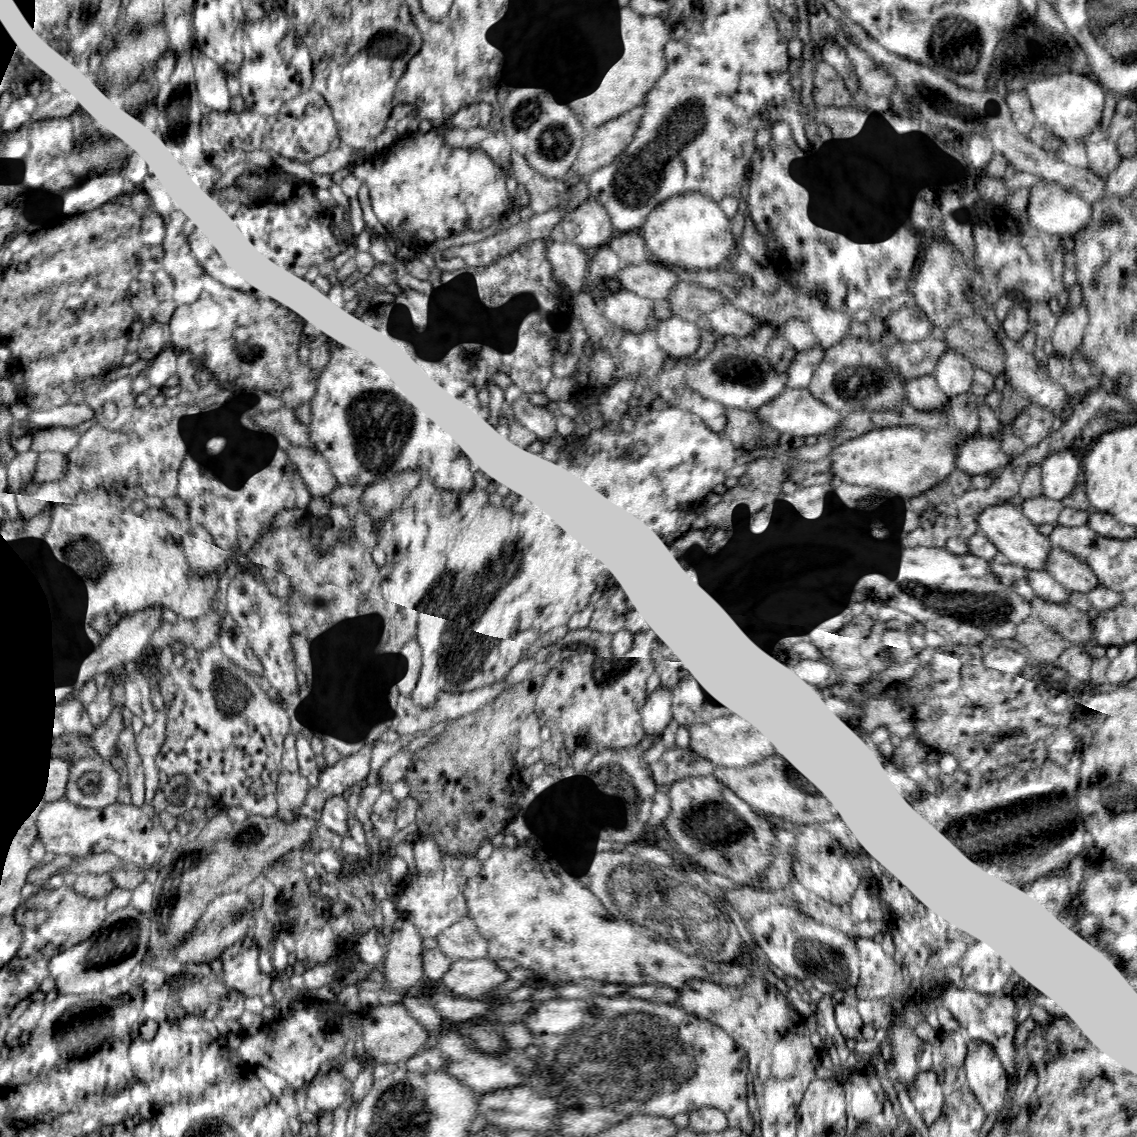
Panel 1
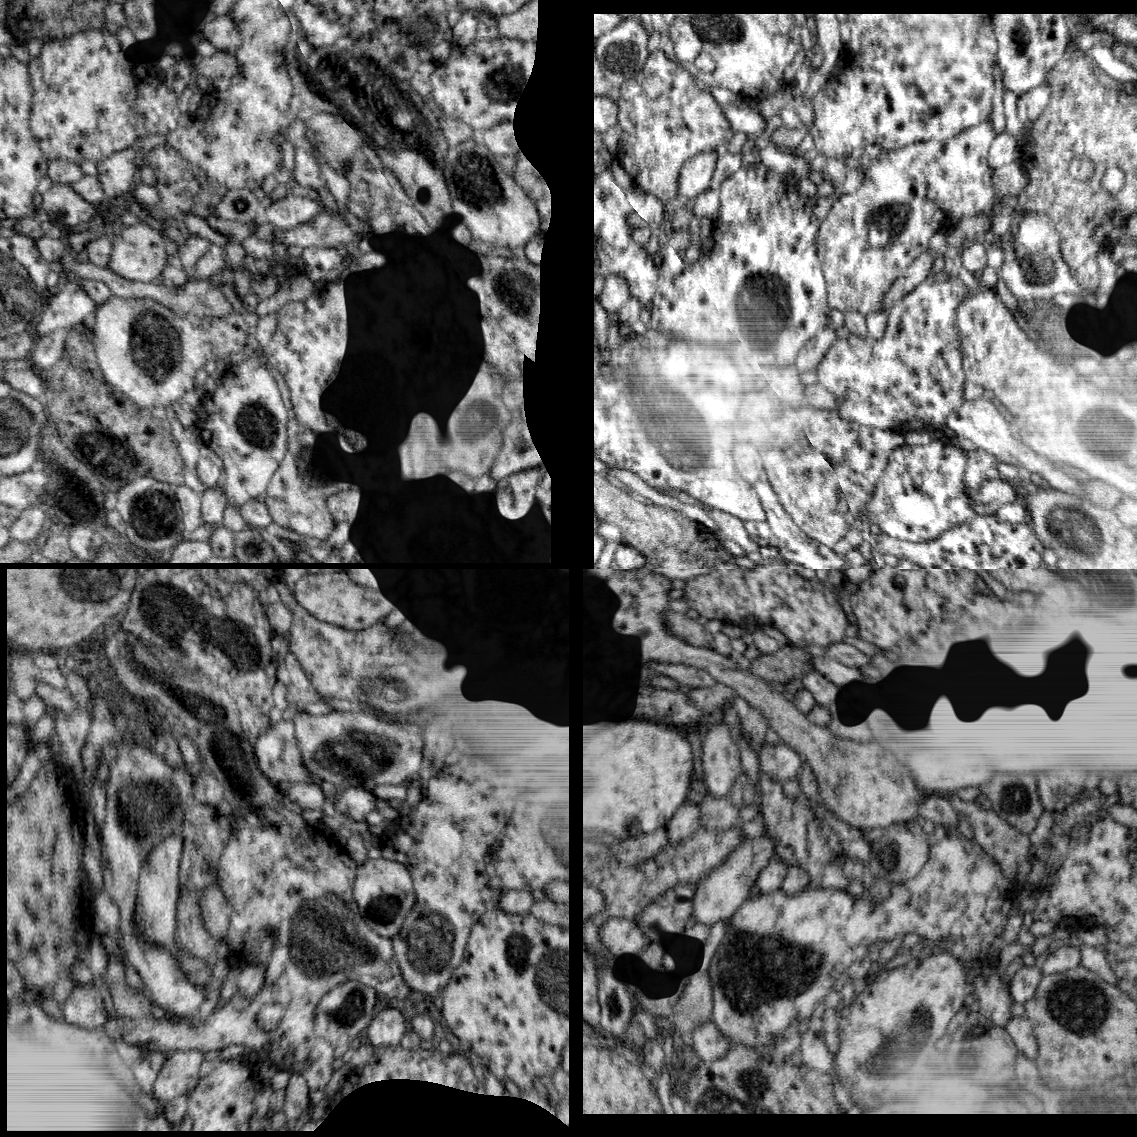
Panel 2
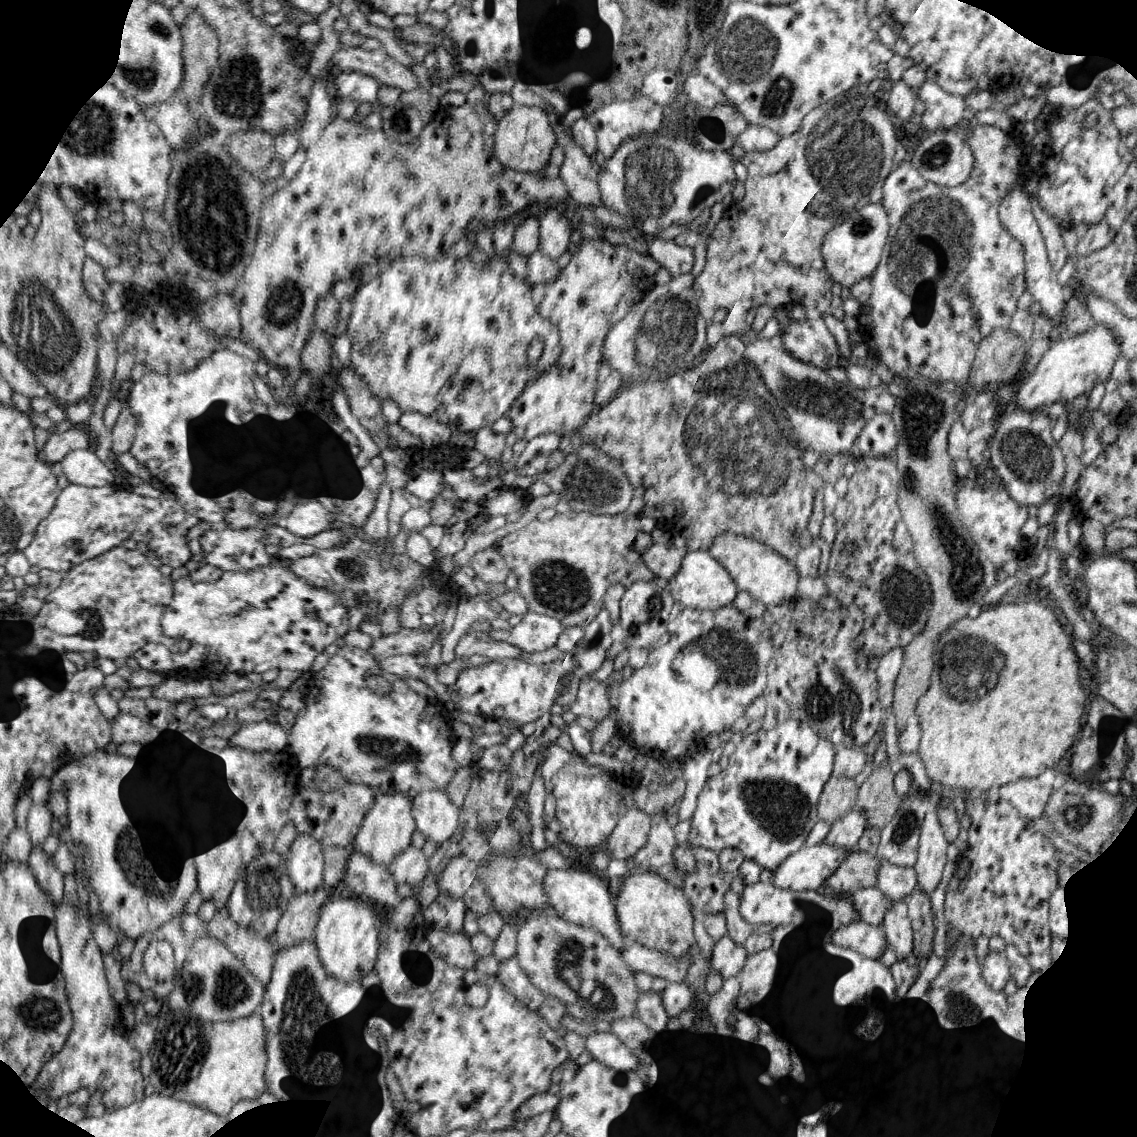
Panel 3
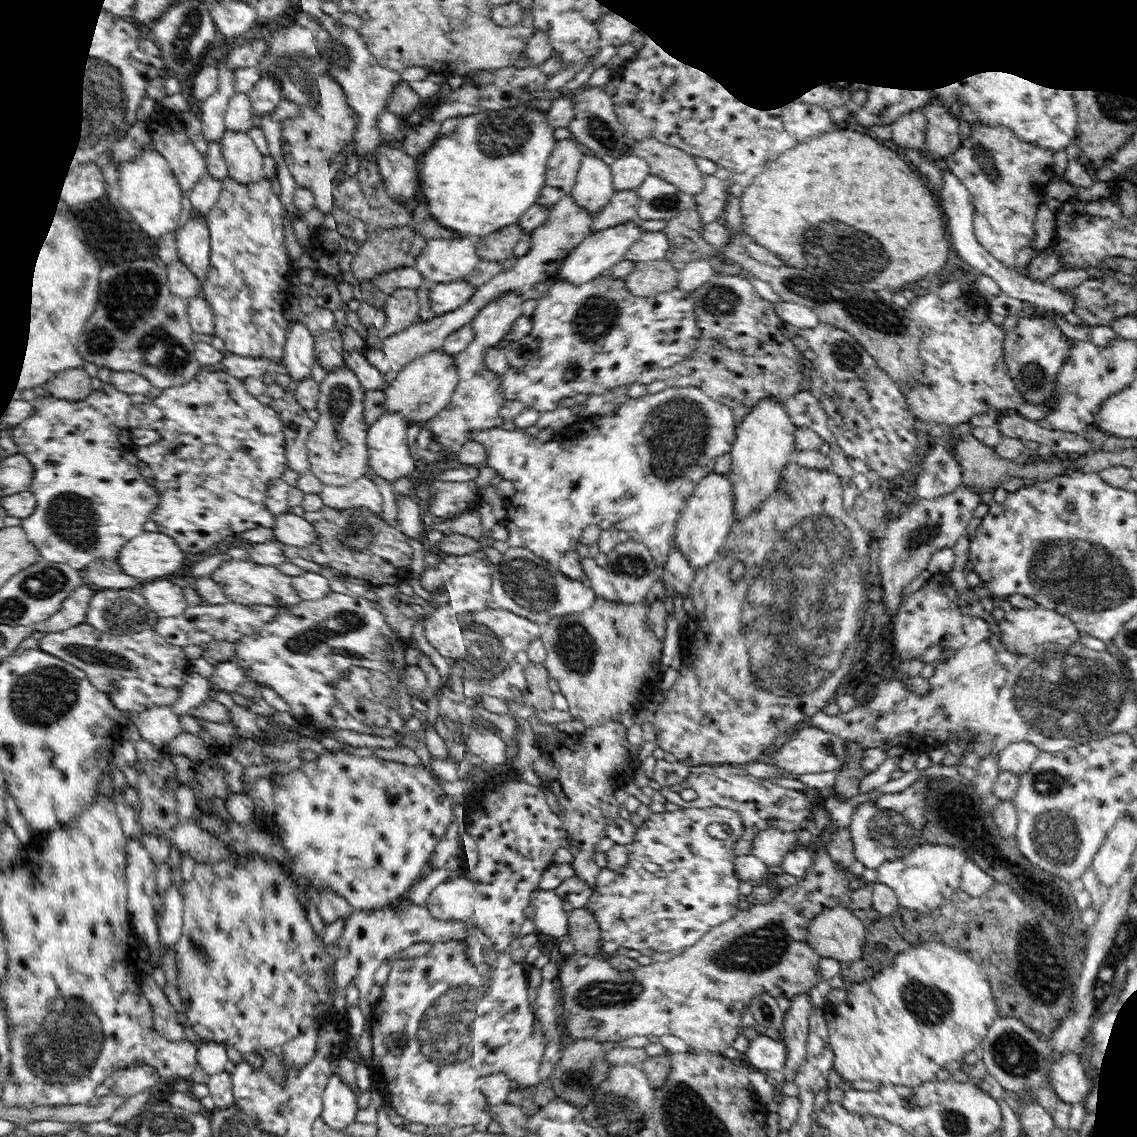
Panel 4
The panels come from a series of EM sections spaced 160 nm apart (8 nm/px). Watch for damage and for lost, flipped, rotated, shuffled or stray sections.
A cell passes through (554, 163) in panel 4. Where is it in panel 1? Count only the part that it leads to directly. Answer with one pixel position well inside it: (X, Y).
(1105, 524)

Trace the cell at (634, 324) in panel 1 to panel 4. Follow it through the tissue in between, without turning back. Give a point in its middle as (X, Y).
(251, 582)

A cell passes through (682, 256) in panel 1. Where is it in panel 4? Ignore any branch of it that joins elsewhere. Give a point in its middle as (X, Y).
(152, 555)

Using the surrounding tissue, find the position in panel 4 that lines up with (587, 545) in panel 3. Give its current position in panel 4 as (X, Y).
(616, 671)

